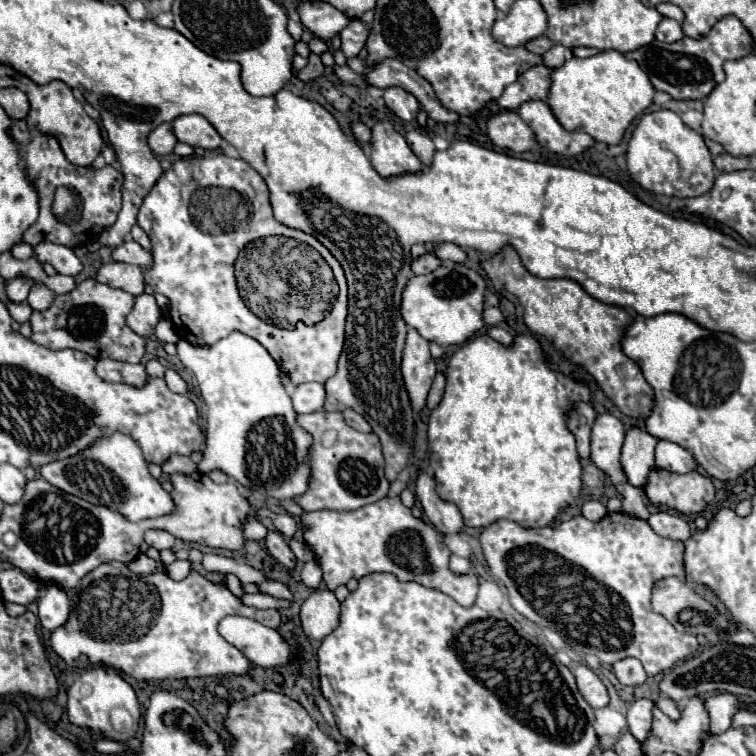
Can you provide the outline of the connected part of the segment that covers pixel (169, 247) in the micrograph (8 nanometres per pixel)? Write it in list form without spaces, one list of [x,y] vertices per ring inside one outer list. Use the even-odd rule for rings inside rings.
[[[216,154],[210,158],[182,158],[174,162],[144,198],[138,212],[140,228],[149,236],[150,242],[154,242],[154,262],[148,268],[148,274],[144,274],[144,280],[156,294],[164,294],[170,300],[172,322],[180,338],[198,346],[210,346],[238,330],[256,338],[270,352],[280,370],[288,374],[292,386],[300,386],[304,382],[324,384],[334,376],[346,340],[348,292],[344,270],[314,236],[280,224],[272,214],[268,196],[270,192],[264,178],[242,158]],[[210,186],[223,188],[206,188]],[[226,189],[236,192],[226,192]],[[266,236],[284,236],[305,242],[317,250],[332,268],[340,294],[324,320],[312,326],[298,322],[294,328],[278,328],[258,318],[246,306],[236,286],[234,262],[248,242]]]

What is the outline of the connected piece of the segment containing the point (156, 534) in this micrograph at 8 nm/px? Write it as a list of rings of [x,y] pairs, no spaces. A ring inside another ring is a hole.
[[[148,530],[148,532],[144,534],[144,540],[148,542],[148,546],[152,546],[152,548],[156,548],[156,550],[172,548],[174,542],[176,542],[176,538],[174,538],[170,532],[166,532],[166,530]]]

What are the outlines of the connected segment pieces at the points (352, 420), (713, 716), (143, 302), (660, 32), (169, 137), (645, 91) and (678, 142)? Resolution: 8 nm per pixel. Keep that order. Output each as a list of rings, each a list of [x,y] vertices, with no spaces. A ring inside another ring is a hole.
[[[346,408],[346,410],[342,410],[342,414],[344,414],[344,418],[346,418],[346,422],[354,428],[354,430],[358,430],[358,432],[372,432],[372,426],[366,422],[366,418],[364,416],[360,416],[358,412],[354,412],[354,410],[350,410],[350,408]]]
[[[716,694],[716,696],[706,696],[704,706],[710,714],[710,732],[712,734],[722,734],[730,728],[732,714],[738,710],[740,698],[734,694]]]
[[[140,294],[134,302],[132,312],[126,316],[126,324],[142,338],[150,338],[154,334],[154,326],[160,320],[160,308],[152,294]]]
[[[662,18],[662,22],[656,28],[656,40],[660,40],[660,42],[674,42],[674,40],[682,40],[682,38],[684,38],[682,26],[676,20]]]
[[[160,124],[148,134],[148,144],[156,154],[170,154],[176,146],[176,136],[172,132],[172,124]]]
[[[606,50],[606,52],[600,52],[590,58],[570,58],[568,62],[564,62],[564,66],[554,68],[548,104],[554,112],[554,116],[558,118],[558,122],[566,130],[586,132],[594,140],[604,142],[604,144],[620,144],[630,122],[634,122],[636,116],[640,116],[644,110],[648,110],[652,106],[654,94],[656,94],[656,90],[650,84],[650,78],[638,66],[636,60],[628,60],[624,54],[620,54],[616,50]]]
[[[672,110],[648,112],[640,118],[626,152],[630,176],[646,190],[666,196],[700,196],[714,186],[714,162],[702,134],[688,128]]]

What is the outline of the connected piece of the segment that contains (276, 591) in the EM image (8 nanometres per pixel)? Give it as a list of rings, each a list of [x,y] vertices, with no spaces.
[[[262,582],[260,584],[260,592],[262,594],[270,594],[276,598],[286,598],[286,600],[294,600],[294,594],[290,592],[290,588],[282,582]]]

